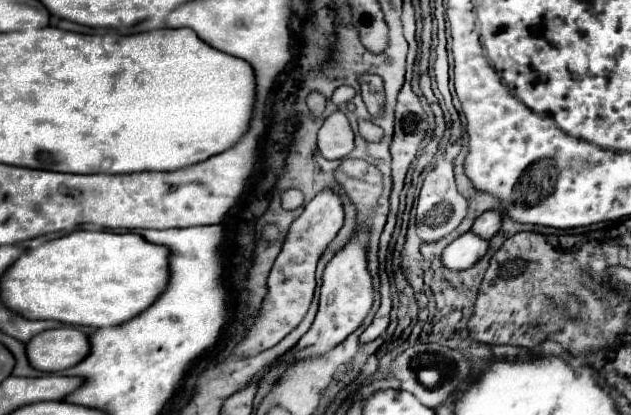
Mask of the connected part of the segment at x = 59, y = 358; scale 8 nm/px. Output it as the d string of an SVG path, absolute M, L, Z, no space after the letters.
M54 328L36 334L26 344L26 356L36 370L60 372L76 366L90 352L84 332L76 328Z

